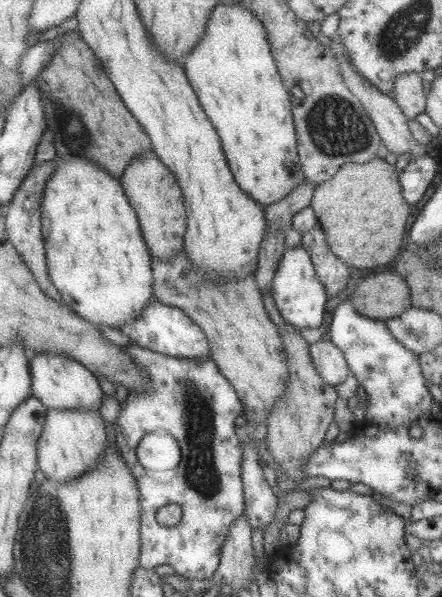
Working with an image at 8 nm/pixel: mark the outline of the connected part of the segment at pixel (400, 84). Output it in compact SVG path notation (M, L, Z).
M405 72L394 78L392 98L406 119L413 120L424 112L426 93L421 85L420 73Z

